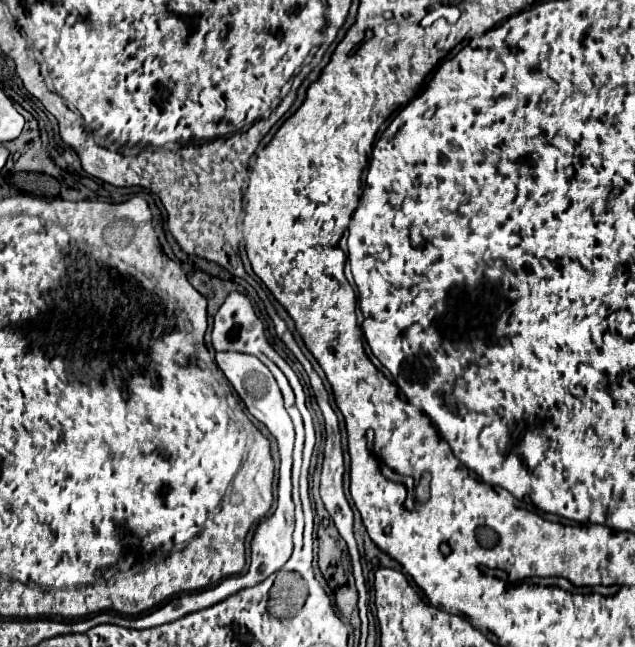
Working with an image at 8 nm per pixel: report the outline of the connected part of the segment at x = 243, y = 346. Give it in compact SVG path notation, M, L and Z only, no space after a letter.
M230 293L224 305L218 309L212 329L212 345L216 351L240 351L264 357L262 347L266 343L264 325L256 317L250 299L242 293Z

